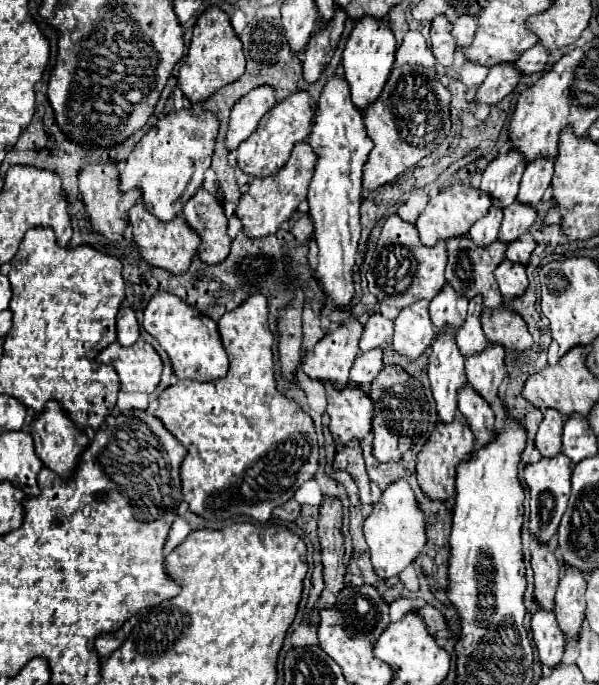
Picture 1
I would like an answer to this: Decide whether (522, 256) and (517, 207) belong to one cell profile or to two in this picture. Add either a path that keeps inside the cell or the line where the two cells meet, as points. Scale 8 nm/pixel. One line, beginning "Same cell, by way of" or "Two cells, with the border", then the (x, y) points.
Two cells, with the border (507, 245), (510, 242), (516, 240), (516, 238), (520, 238), (522, 234), (528, 233), (529, 231)

